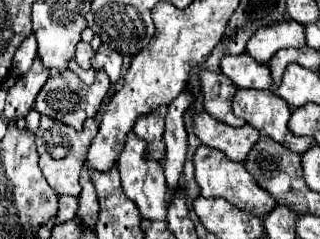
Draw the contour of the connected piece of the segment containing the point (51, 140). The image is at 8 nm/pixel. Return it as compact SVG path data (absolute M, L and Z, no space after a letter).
M41 117L41 125L37 131L37 151L39 151L39 169L43 171L49 187L61 197L61 195L73 195L77 197L81 193L79 185L79 173L85 165L87 149L91 145L91 139L97 135L97 123L93 119L85 121L83 131L75 131L65 123L53 121L49 117Z

